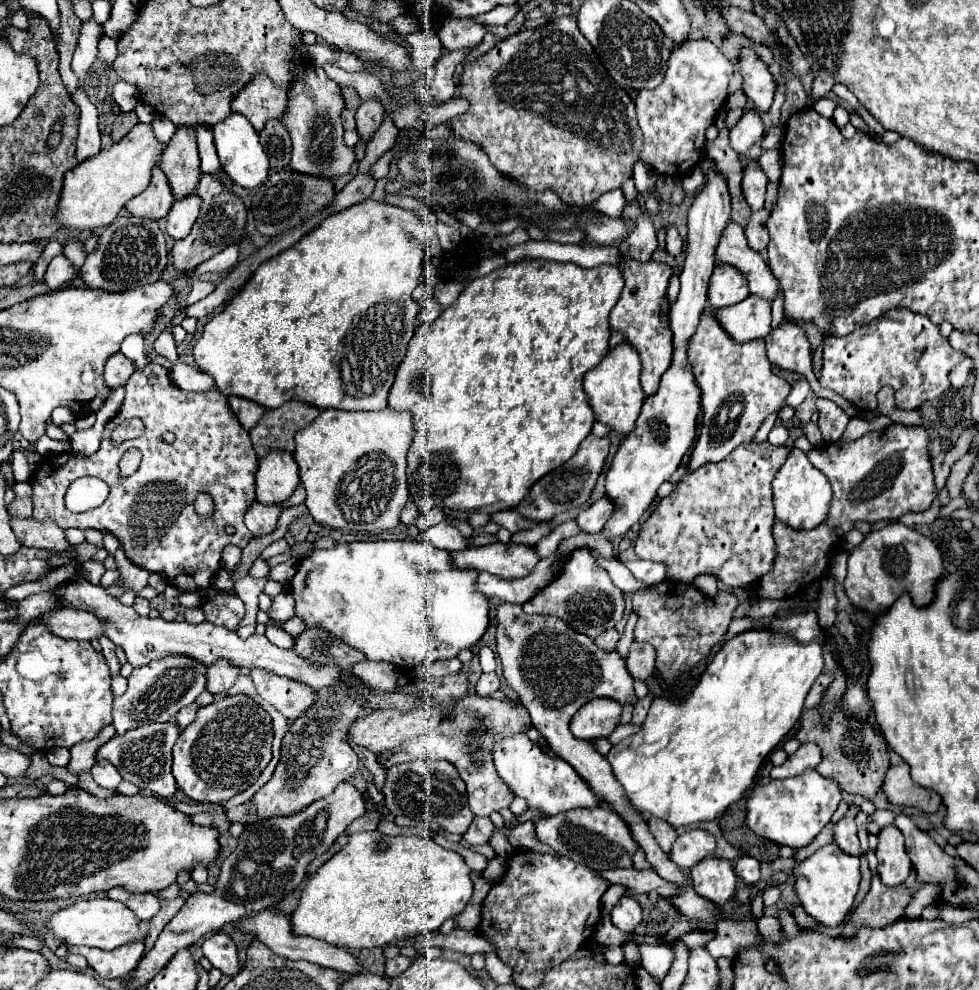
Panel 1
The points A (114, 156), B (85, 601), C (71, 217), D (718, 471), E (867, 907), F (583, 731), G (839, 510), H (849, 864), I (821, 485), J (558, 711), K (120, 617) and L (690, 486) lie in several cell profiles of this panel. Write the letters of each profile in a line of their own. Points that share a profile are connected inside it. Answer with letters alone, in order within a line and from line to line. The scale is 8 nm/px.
A C
B K
D L
E
F
G
H
I
J

